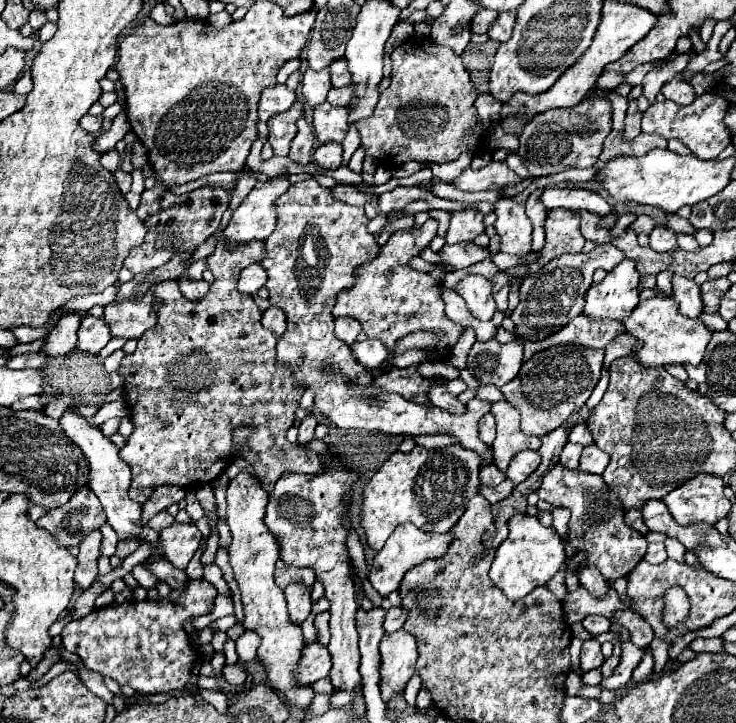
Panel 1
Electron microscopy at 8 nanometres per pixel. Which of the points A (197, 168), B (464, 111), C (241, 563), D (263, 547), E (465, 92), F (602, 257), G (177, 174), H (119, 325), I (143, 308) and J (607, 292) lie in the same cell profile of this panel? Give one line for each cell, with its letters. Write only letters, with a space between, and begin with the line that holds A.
A G
B E
C D
F
H I
J

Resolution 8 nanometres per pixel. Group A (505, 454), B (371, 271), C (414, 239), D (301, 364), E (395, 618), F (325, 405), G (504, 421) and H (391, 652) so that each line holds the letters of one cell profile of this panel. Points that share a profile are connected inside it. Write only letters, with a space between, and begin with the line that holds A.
A G
B C
D F
E
H

